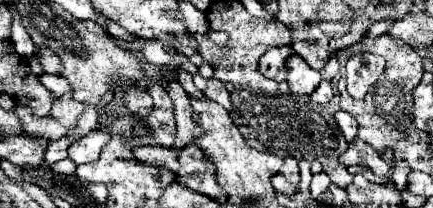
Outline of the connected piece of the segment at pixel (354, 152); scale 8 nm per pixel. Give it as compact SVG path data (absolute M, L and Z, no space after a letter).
M355 139L349 143L347 151L339 157L339 161L343 165L359 165L359 163L367 163L375 175L385 177L385 167L387 163L381 161L381 157L377 155L377 151L373 151L369 145L365 145L361 139Z

